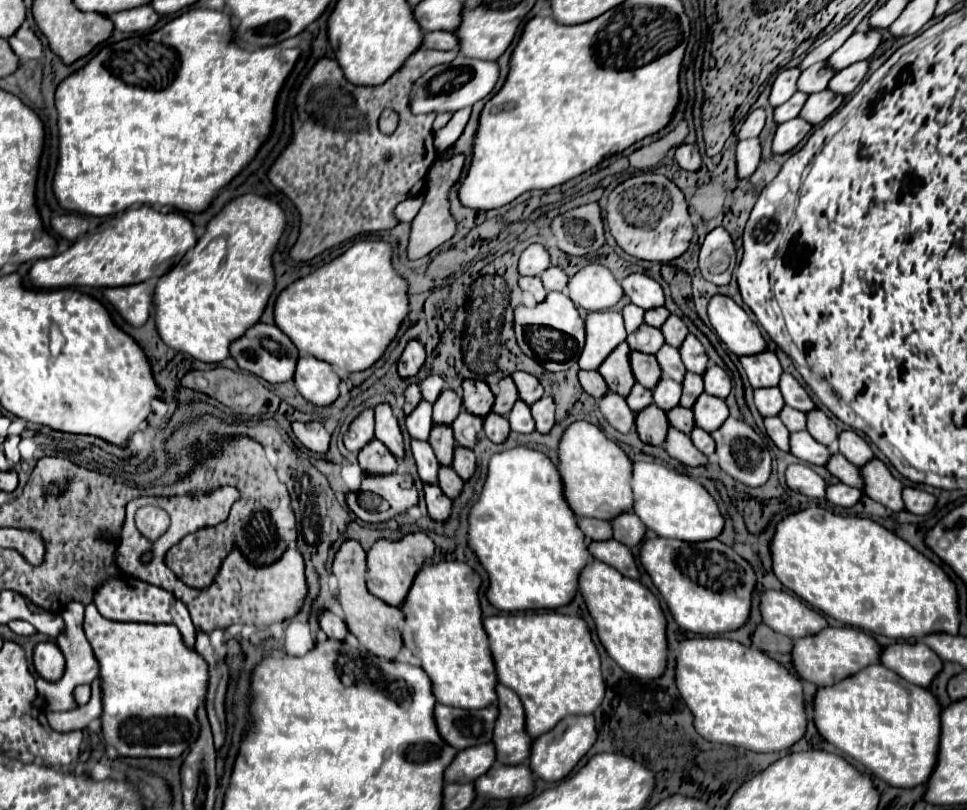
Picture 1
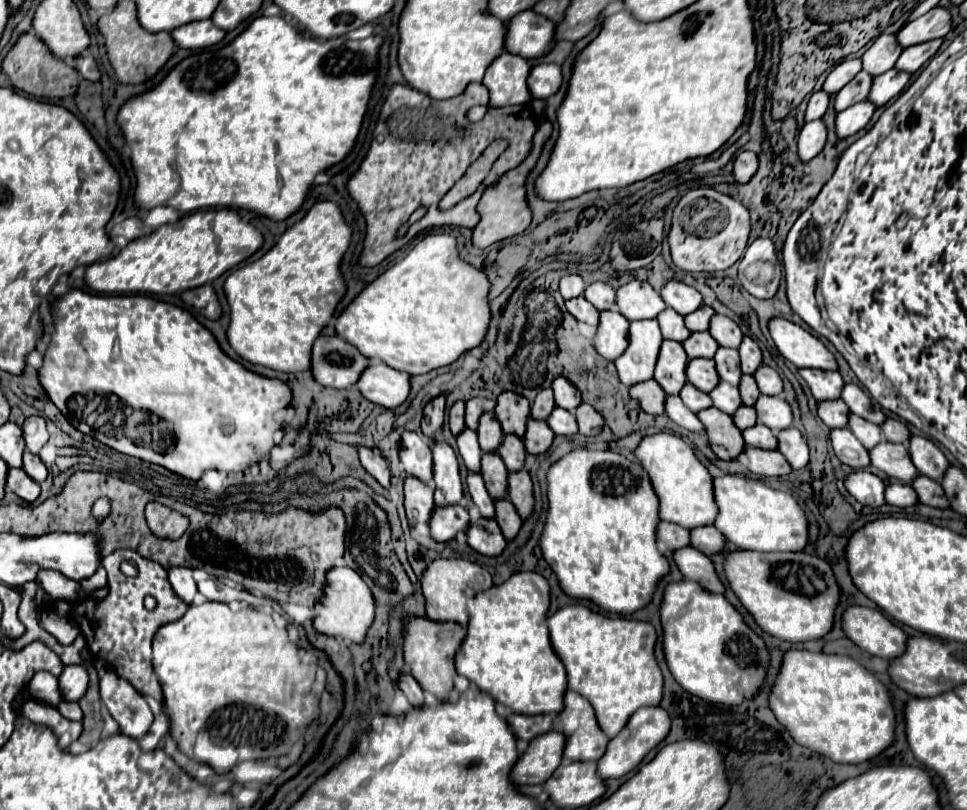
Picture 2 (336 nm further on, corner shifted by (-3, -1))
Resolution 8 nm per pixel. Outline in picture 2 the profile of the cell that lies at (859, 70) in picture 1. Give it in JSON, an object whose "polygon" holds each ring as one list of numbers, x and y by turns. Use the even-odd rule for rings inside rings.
{"polygon":[[933,39,933,41,925,41,925,43,919,43,919,45,907,47,903,51,903,55,899,57,895,67,901,69,901,71,915,73,929,63,929,59,939,51,941,45,943,45,943,39]]}

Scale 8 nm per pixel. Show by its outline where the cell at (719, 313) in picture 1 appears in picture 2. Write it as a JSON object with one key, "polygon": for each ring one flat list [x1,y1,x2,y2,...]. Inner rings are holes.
{"polygon":[[775,317,769,323,771,337,779,349,779,353,795,363,797,367,811,367,811,369,829,369,837,371,839,365,833,357,833,353,825,347,821,339,817,339,813,333,803,329,801,325,795,325,787,319]]}

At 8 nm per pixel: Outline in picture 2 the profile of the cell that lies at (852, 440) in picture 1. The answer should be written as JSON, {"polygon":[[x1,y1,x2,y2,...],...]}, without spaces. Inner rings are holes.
{"polygon":[[923,435,911,437,909,451,911,451,911,459,917,465,917,469,921,471,921,475,927,475,935,481,945,477,947,469,951,467,951,461,947,459,945,449,939,443,935,443]]}

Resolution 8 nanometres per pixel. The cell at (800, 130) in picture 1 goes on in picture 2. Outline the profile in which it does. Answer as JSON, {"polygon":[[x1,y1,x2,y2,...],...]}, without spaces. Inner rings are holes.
{"polygon":[[861,101,857,105,851,105,849,109,841,111,837,115,837,135,839,137,849,137,855,135,857,131,865,129,875,113,877,105,871,101]]}

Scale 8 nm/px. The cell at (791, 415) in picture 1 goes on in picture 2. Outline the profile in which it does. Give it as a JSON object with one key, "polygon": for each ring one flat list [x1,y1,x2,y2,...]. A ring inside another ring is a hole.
{"polygon":[[849,417,849,429,857,435,857,439,865,445,865,447,869,447,869,449,873,449,875,445,879,445,879,443,883,443,885,441,885,437,883,437,883,433,881,433,881,425,877,425,877,423,871,423,871,421,867,421,867,419,863,419,863,417]]}

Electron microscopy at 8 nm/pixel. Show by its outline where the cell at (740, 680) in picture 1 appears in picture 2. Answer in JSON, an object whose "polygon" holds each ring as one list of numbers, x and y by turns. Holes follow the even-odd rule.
{"polygon":[[789,651,769,705,793,739,837,763,863,763,895,743,893,695,869,669,845,655]]}

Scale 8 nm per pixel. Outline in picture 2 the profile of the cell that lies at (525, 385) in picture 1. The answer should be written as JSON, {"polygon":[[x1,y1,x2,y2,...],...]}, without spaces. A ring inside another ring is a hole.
{"polygon":[[557,377,553,381,553,391,555,391,557,407,561,407,561,409,575,411,581,405,581,401,583,401,579,389,573,383,569,383,565,377]]}

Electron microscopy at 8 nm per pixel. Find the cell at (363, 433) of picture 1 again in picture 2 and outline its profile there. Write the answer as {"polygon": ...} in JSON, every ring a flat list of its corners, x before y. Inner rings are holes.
{"polygon":[[411,431,403,433,399,457,409,475,423,483,433,483,433,453,425,437]]}

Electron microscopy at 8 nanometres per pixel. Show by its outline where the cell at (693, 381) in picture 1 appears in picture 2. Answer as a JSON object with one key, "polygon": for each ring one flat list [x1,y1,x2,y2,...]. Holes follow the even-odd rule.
{"polygon":[[743,377,741,379,741,395,743,395,743,401,745,405,755,405,757,403,757,397,761,395,757,383,755,383,755,377]]}

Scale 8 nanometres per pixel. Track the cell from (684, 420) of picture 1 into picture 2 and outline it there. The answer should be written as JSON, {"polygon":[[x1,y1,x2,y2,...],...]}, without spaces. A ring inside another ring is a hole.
{"polygon":[[741,407,733,417,737,417,737,425,741,425,741,429,757,425,757,411,755,411,755,407]]}

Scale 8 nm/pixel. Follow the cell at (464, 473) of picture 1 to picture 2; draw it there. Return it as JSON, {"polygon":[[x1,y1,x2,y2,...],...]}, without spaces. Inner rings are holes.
{"polygon":[[527,471,509,473,509,501,517,507,523,519,529,519,535,509,533,499,533,479]]}

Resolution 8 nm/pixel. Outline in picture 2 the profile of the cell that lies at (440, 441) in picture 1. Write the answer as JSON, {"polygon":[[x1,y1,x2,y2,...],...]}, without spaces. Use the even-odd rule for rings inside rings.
{"polygon":[[485,453,481,475,483,475,485,485,487,485,493,499,505,499,507,497,509,469,505,467,503,459,497,457,497,453]]}

